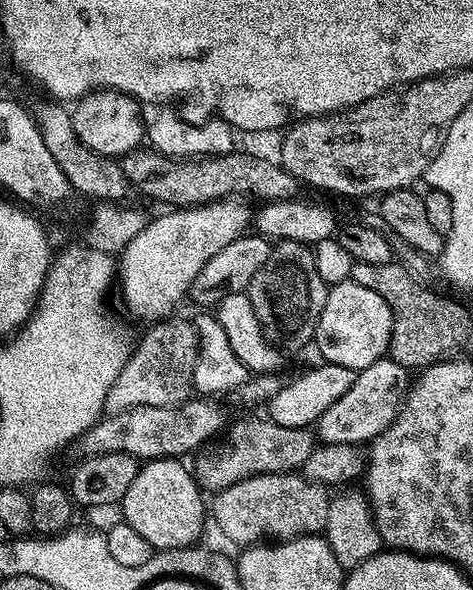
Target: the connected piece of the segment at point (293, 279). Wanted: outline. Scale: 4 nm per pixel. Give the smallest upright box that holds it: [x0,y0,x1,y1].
[245,238,329,347]

